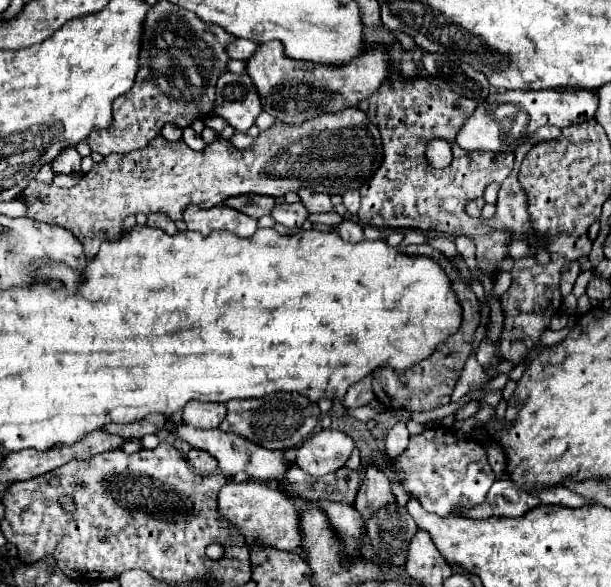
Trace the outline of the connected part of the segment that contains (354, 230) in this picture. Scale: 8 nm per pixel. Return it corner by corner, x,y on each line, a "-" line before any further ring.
344,219
338,225
332,225
332,229
338,231
338,235
344,237
344,241
362,241
364,239
362,225
356,221
350,221
350,219

